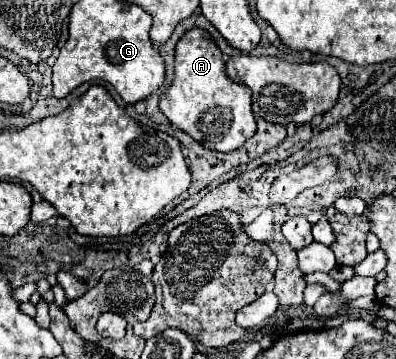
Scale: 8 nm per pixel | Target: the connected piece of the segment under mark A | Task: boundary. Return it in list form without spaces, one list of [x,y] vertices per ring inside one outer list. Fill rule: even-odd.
[[[193,28],[177,42],[175,78],[159,100],[161,112],[179,130],[187,132],[205,148],[217,152],[233,152],[255,134],[255,116],[251,112],[251,90],[231,82],[225,74],[223,54],[213,38]]]

